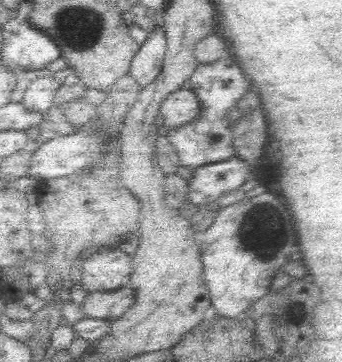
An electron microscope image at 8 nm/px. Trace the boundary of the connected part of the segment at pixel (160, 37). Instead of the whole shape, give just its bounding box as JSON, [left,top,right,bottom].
[130,22,166,87]

